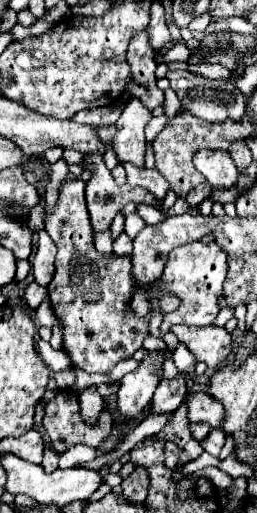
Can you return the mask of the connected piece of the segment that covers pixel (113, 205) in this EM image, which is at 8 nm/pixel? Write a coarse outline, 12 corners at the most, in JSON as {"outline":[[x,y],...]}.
{"outline":[[103,153],[79,163],[93,231],[103,231],[129,203],[151,205],[147,189],[117,187]]}

